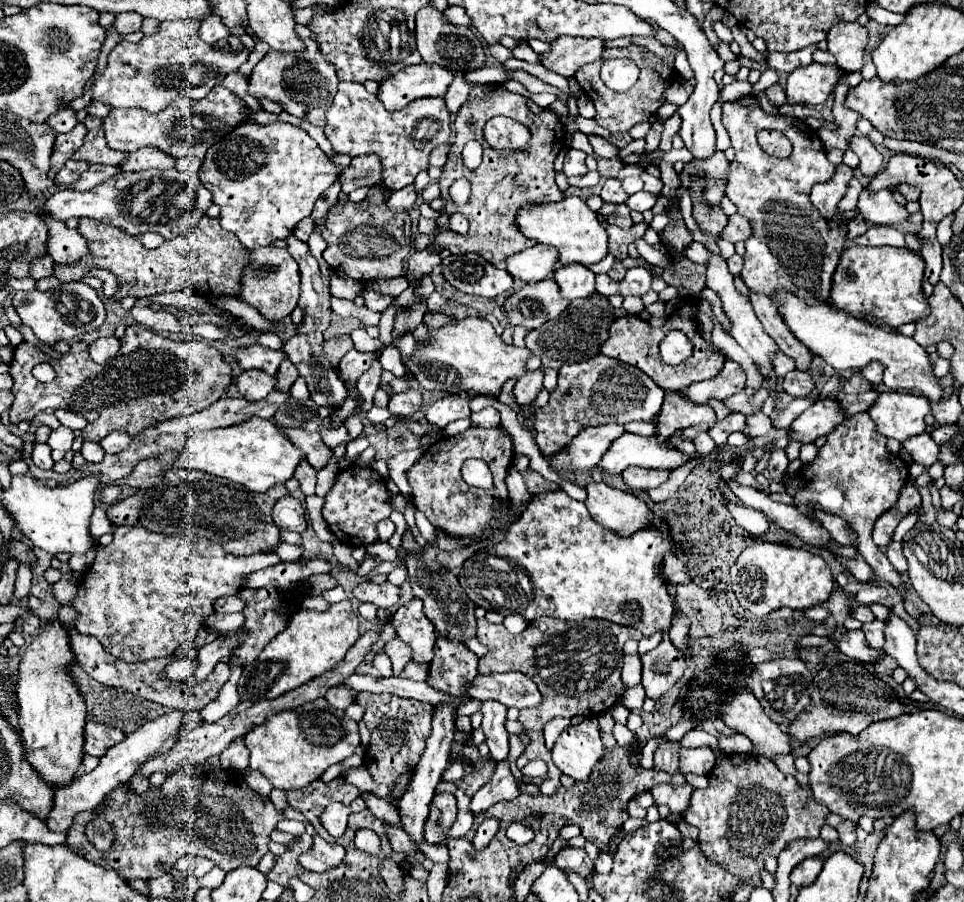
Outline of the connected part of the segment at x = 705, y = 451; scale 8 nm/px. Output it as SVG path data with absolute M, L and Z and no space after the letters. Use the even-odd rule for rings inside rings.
M700 433L696 439L694 439L694 445L696 445L696 451L702 455L702 457L708 457L714 449L716 449L716 443L712 441L712 437L708 433Z

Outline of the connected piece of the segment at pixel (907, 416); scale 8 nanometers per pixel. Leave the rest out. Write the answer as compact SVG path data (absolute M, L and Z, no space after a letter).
M884 391L868 411L880 433L900 443L926 433L926 415L930 413L928 399L900 391Z

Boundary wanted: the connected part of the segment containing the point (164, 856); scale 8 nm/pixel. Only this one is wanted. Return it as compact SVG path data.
M184 771L172 773L162 787L148 789L144 795L126 791L126 787L116 787L110 793L112 805L104 809L106 821L110 821L116 835L108 851L96 851L84 839L84 825L92 815L80 815L66 837L68 849L82 849L82 857L94 861L102 867L112 867L122 879L130 881L136 877L156 879L174 867L174 861L182 855L202 855L212 859L224 871L232 871L242 865L258 867L262 855L268 853L270 833L284 815L272 805L264 795L254 793L254 797L240 797L240 783L248 787L242 775L232 775L232 771L220 771L210 777L208 785L196 785Z

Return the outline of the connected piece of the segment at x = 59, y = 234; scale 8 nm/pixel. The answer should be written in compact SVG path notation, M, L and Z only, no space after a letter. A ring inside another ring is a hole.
M44 213L40 219L48 225L48 253L56 265L72 265L90 255L88 241L76 229L70 229Z

